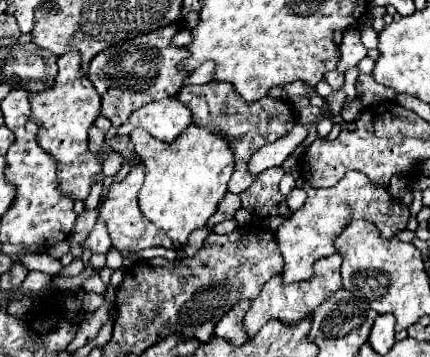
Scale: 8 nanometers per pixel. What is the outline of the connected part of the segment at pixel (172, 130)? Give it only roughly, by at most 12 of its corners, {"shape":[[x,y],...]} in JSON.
{"shape":[[181,100],[145,104],[117,128],[173,142],[191,124]]}

